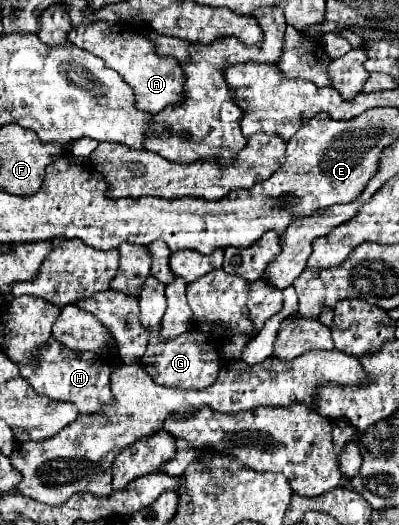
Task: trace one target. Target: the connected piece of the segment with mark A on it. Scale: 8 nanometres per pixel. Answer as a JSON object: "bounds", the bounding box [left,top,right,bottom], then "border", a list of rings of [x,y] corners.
{"bounds":[68,23,184,113],"border":[[[110,23],[78,25],[70,29],[68,41],[80,49],[96,53],[106,63],[106,67],[118,71],[134,91],[136,109],[146,113],[158,113],[166,105],[180,103],[178,99],[182,97],[182,85],[184,85],[180,65],[172,57],[156,55],[156,51],[152,51],[152,43],[148,43],[148,39],[144,39],[140,33],[134,33],[128,25],[110,25]]]}

